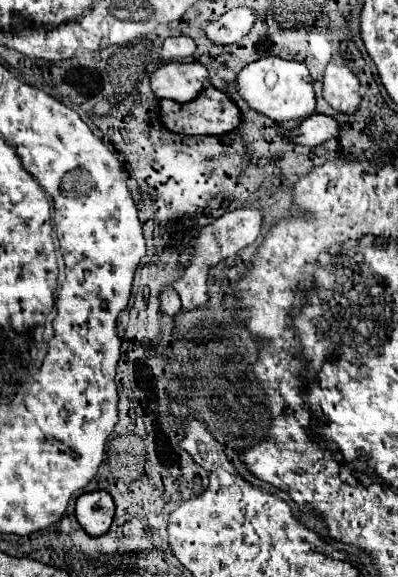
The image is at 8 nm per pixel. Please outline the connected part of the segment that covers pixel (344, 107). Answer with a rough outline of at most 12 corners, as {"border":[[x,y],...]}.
{"border":[[329,62],[323,98],[335,110],[353,114],[361,102],[357,76]]}

